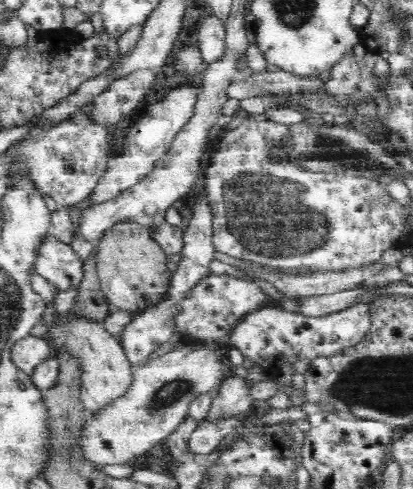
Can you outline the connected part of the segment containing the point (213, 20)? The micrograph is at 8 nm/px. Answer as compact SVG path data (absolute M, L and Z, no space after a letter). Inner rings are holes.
M207 16L194 26L194 38L197 41L201 57L206 63L219 60L225 50L225 29L221 19L217 16Z

